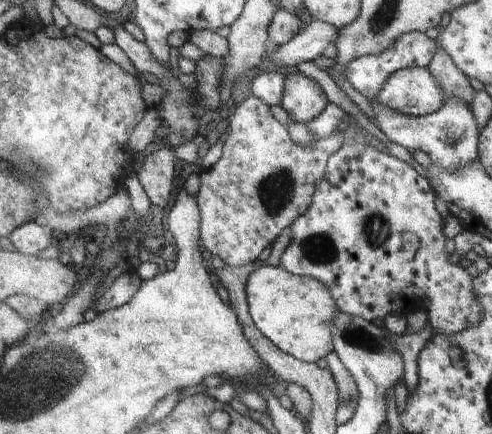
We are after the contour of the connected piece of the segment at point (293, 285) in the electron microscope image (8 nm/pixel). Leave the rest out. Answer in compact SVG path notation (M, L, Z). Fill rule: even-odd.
M282 265L264 266L251 275L247 293L255 324L282 351L315 364L335 352L333 333L341 312L331 291L319 279L299 277Z

